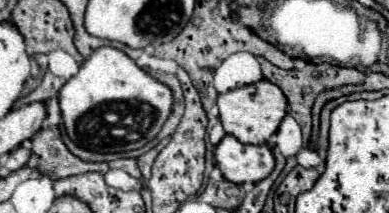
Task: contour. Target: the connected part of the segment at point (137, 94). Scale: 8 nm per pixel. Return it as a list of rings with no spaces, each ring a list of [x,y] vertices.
[[[95,49],[75,77],[59,91],[59,105],[67,135],[81,147],[97,153],[133,151],[147,145],[173,111],[171,89],[143,71],[121,49]]]

